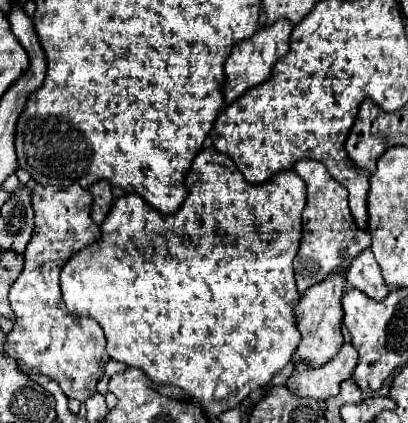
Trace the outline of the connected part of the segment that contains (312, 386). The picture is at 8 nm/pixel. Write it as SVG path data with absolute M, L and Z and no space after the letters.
M342 345L342 349L322 367L310 367L308 361L294 361L294 371L286 381L286 387L300 397L328 399L338 395L340 383L346 381L356 365L358 353L352 345Z

